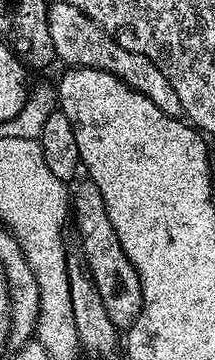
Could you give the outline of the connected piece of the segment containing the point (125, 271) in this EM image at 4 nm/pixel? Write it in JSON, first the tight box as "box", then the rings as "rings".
{"box":[72,180,142,331],"rings":[[[86,180],[78,191],[72,194],[72,218],[78,221],[78,234],[82,237],[80,257],[90,272],[90,279],[96,284],[112,324],[119,331],[129,331],[142,313],[142,285],[133,264],[128,260],[112,220],[108,220],[108,208],[104,208],[104,196],[95,182]]]}

